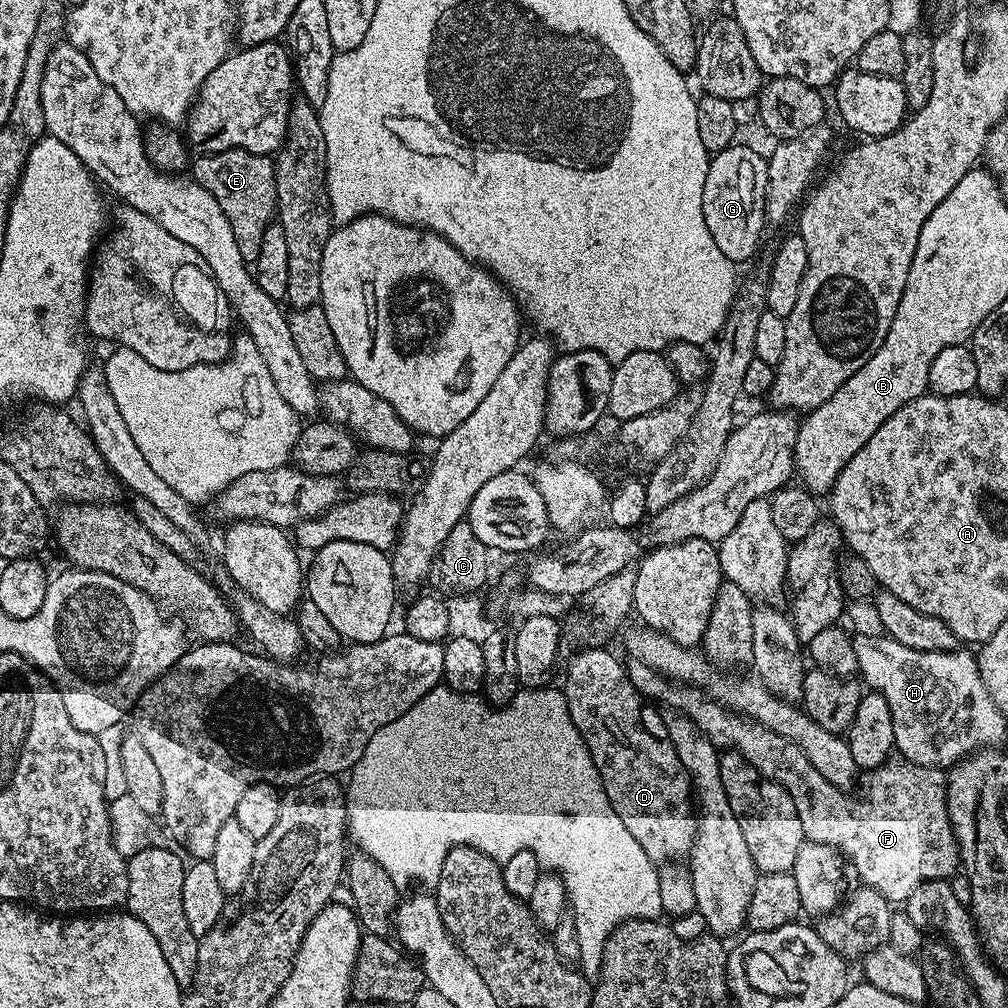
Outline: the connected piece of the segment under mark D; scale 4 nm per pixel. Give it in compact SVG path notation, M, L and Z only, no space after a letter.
M604 646L586 648L573 656L576 657L568 664L562 691L570 718L592 755L614 814L622 818L622 826L630 830L653 864L683 861L692 851L696 833L691 776L678 762L674 746L644 729L640 717L642 697L619 658Z

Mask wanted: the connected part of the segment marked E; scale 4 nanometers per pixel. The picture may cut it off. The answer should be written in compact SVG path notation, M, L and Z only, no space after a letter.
M241 148L200 154L197 157L190 164L191 179L210 190L210 194L214 194L214 202L222 206L222 214L226 214L226 219L234 230L234 238L238 242L238 251L242 253L242 258L255 262L262 250L266 226L270 226L277 215L276 165L273 157L254 154Z

